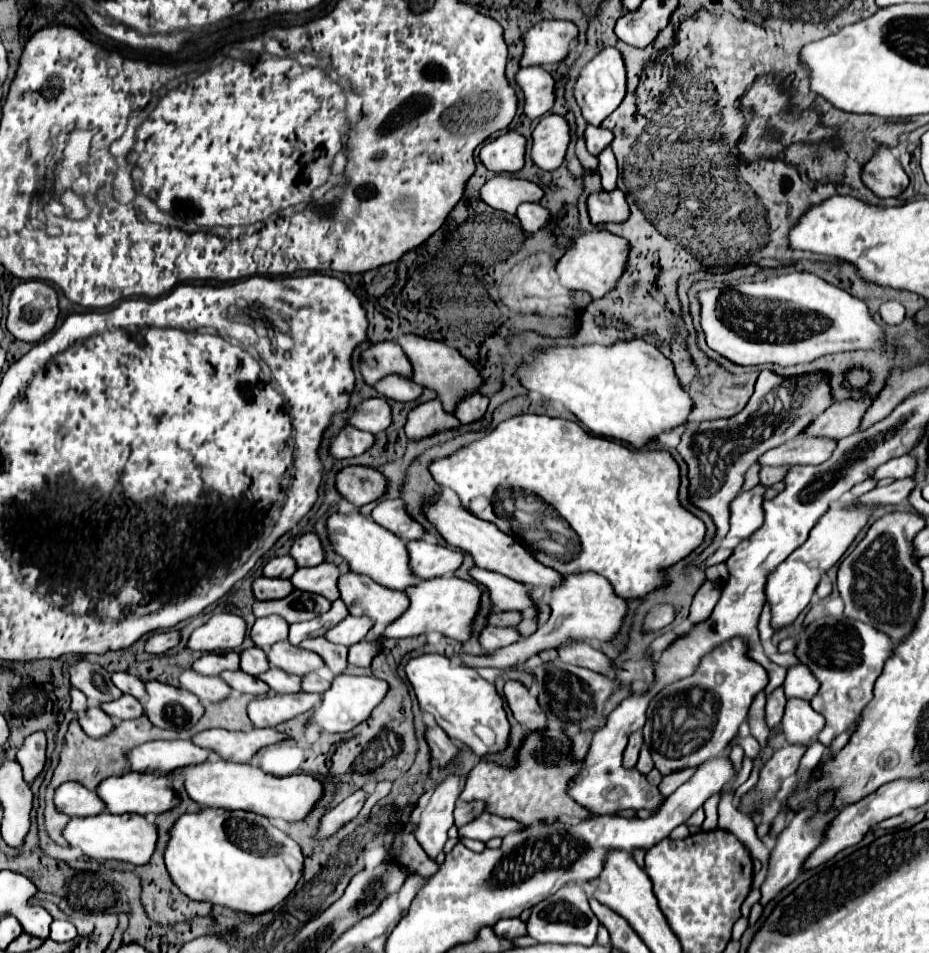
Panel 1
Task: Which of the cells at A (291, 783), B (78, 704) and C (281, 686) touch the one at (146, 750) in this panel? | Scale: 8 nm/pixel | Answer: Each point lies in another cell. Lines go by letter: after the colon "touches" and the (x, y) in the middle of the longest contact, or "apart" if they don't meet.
A: touches (192, 765)
B: apart
C: apart

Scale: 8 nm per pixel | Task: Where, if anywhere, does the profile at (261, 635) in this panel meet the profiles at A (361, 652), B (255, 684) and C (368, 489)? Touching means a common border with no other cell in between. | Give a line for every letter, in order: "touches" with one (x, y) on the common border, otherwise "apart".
A: apart
B: apart
C: apart

